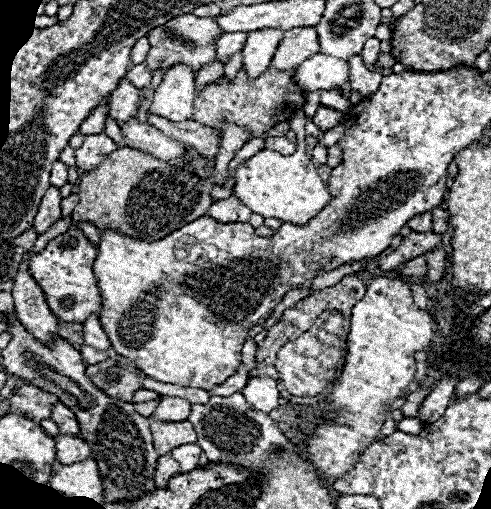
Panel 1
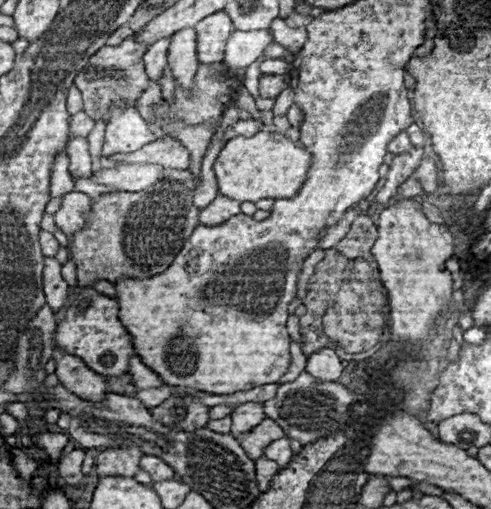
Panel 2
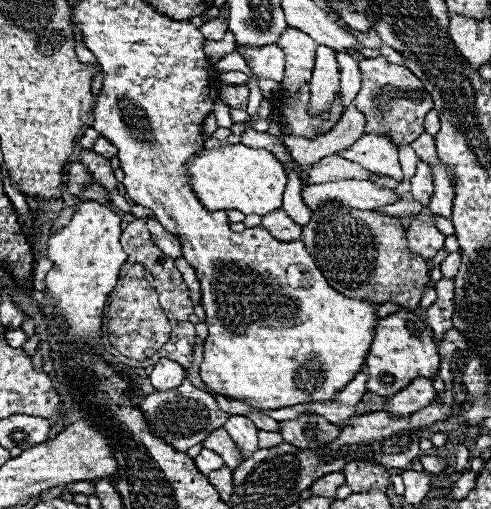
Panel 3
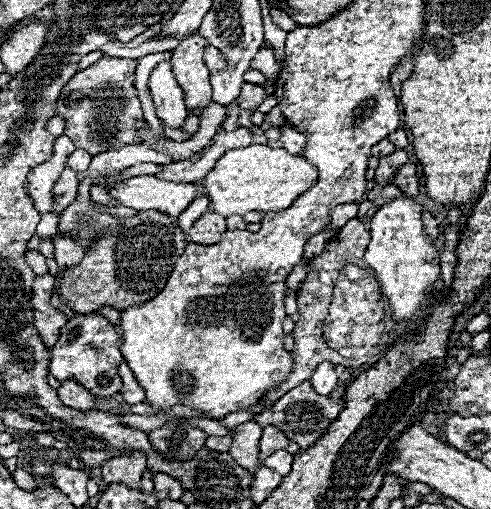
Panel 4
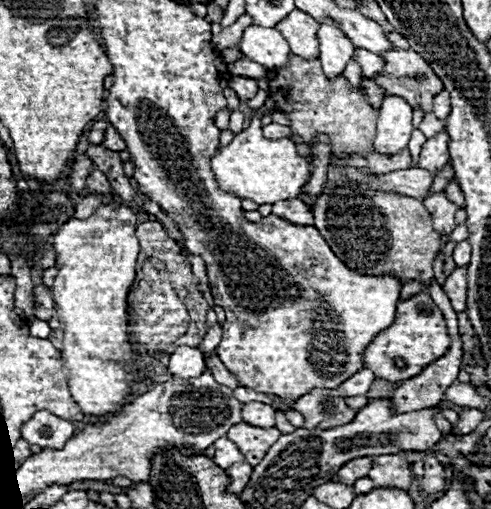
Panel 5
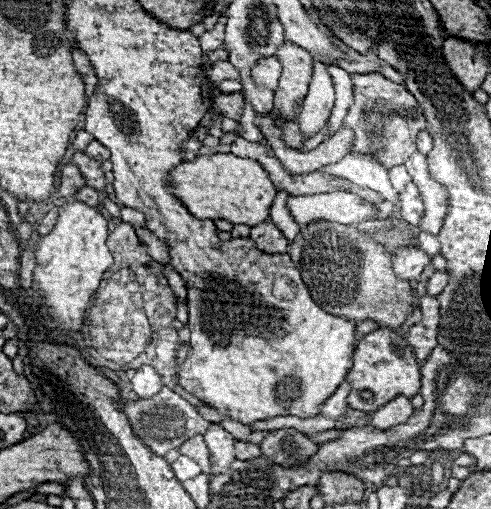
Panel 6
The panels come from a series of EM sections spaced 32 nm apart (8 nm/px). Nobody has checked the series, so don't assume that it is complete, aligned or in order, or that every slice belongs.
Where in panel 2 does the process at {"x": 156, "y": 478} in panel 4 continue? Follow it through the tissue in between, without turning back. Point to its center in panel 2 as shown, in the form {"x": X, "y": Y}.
{"x": 159, "y": 470}

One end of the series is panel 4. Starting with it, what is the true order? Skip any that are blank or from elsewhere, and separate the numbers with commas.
4, 6, 3, 2, 1, 5

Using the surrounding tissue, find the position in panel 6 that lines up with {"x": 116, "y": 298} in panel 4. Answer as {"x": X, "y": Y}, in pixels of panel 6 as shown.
{"x": 357, "y": 313}

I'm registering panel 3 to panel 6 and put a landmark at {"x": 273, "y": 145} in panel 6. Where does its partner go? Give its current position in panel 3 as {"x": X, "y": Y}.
{"x": 281, "y": 134}

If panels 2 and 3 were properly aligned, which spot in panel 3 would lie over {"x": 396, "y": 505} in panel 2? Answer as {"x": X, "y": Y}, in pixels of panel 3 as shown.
{"x": 88, "y": 508}

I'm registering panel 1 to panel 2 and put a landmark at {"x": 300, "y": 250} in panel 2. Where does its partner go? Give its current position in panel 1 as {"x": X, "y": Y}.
{"x": 286, "y": 280}

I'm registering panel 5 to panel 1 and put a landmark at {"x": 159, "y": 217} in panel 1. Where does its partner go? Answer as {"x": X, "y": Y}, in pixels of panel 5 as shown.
{"x": 355, "y": 248}

